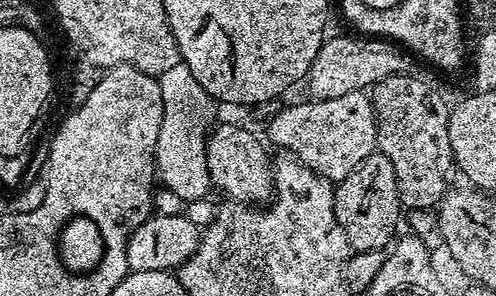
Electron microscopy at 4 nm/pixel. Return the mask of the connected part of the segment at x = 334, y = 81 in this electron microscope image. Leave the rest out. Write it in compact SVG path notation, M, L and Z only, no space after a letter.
M330 36L322 41L319 55L315 55L315 63L311 63L307 78L308 96L312 100L335 99L339 95L365 91L391 75L407 73L414 68L414 58L395 41L349 36L353 37Z

